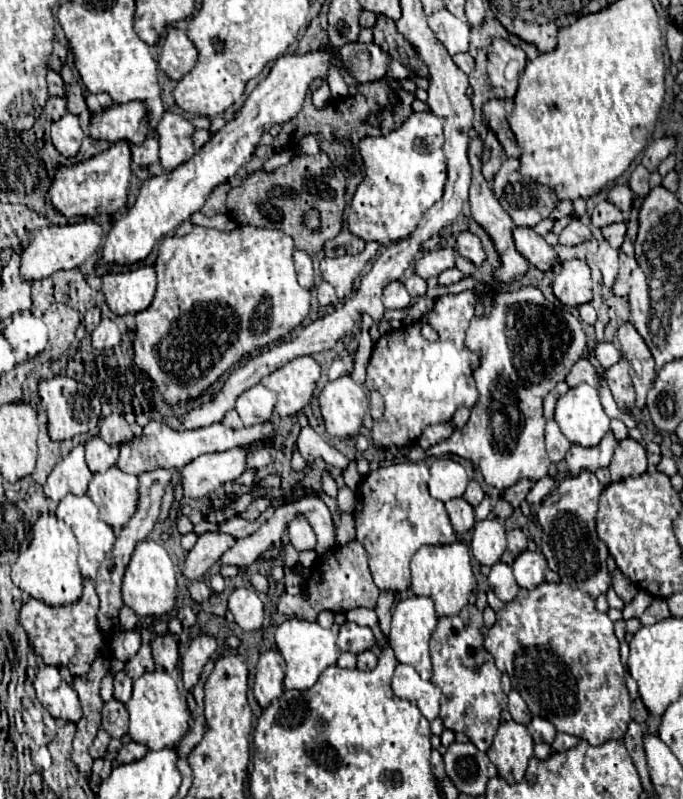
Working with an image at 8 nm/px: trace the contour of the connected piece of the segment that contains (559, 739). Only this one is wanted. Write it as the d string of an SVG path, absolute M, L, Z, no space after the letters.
M559 732L559 734L555 736L555 742L553 742L551 746L553 746L555 752L561 752L561 750L569 750L569 748L573 748L577 742L579 742L577 736L571 736L571 734Z

